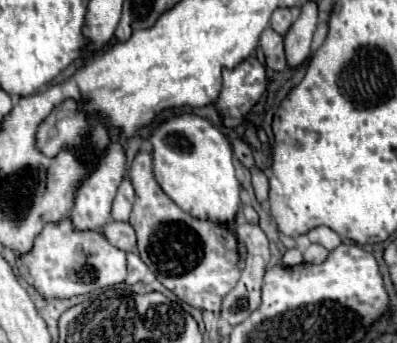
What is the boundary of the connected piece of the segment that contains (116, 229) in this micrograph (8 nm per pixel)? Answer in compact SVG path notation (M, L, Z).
M110 222L102 228L102 232L110 240L110 244L114 244L124 252L130 252L136 248L136 234L128 222Z

